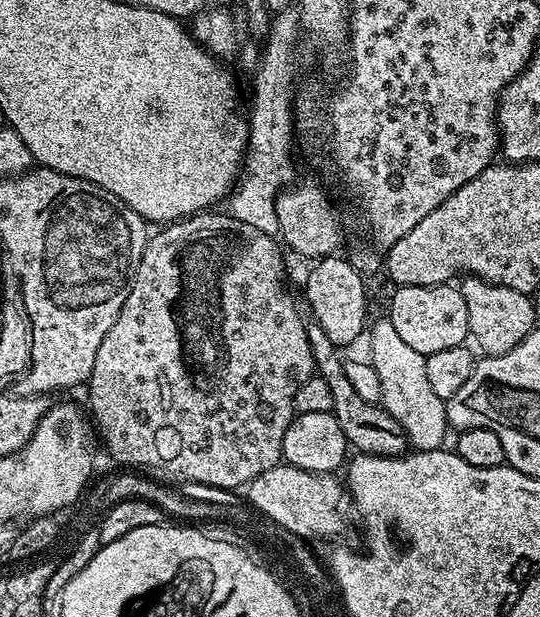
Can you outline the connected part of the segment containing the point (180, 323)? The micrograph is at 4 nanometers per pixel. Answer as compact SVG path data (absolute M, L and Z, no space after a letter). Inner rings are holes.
M208 210L183 218L178 222L168 223L157 235L150 237L145 244L145 251L139 260L133 282L129 285L129 295L115 320L111 332L103 336L99 352L95 352L95 368L87 383L89 389L88 413L96 433L105 441L109 454L125 468L145 468L162 470L165 474L174 474L177 478L186 478L189 482L198 482L201 488L212 488L224 492L234 492L248 487L255 476L275 468L281 461L283 436L295 417L293 401L295 392L303 380L314 377L315 367L311 356L311 344L307 338L307 324L302 320L292 296L283 284L283 256L275 238L251 224L246 224L232 214L217 214Z

